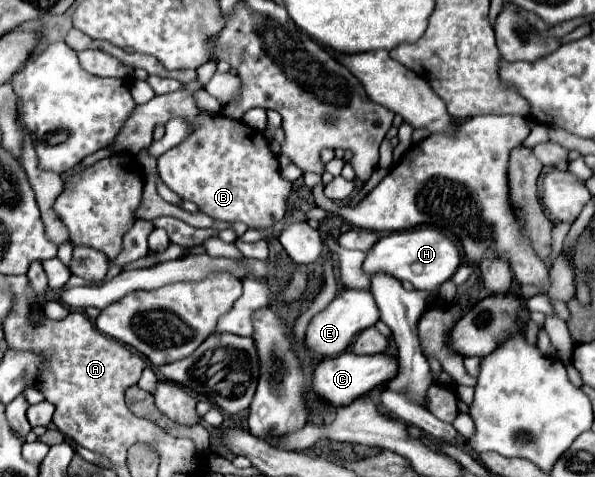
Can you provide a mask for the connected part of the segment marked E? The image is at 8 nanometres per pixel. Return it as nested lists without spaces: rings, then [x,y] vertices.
[[[343,290],[343,294],[337,294],[325,310],[321,310],[319,314],[311,318],[307,332],[305,332],[305,346],[313,354],[323,356],[323,358],[337,356],[351,346],[355,334],[373,326],[377,320],[379,320],[379,310],[369,290]]]

